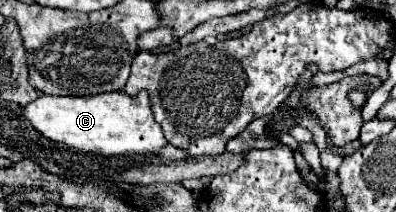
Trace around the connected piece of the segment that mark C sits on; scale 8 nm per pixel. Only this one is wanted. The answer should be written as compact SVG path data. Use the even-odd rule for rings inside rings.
M123 90L95 96L39 96L23 106L23 114L33 128L53 142L63 142L75 150L101 156L159 154L169 142L153 118L147 90L129 96Z

